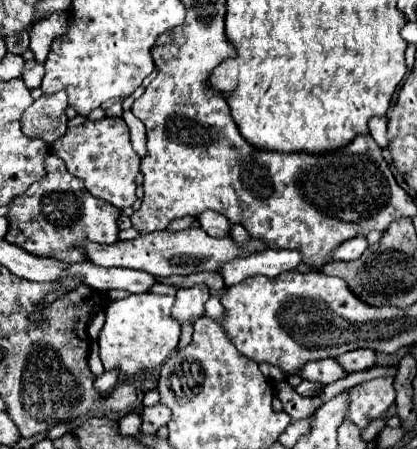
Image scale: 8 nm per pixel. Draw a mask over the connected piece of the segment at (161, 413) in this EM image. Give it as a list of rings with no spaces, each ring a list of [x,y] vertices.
[[[161,403],[153,405],[153,407],[145,407],[143,413],[141,413],[141,421],[143,421],[141,431],[143,433],[157,433],[159,427],[169,423],[169,417],[171,417],[169,407],[165,407]]]

